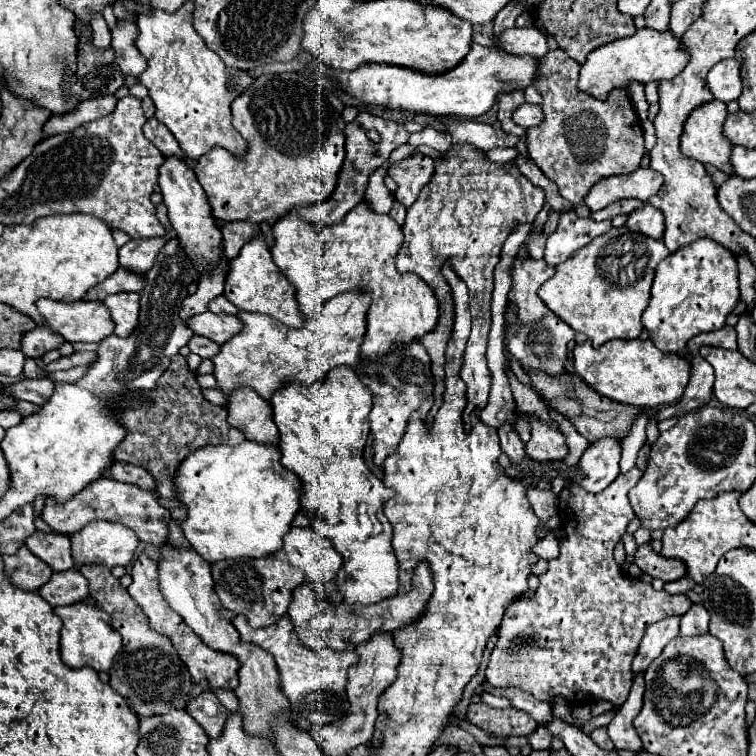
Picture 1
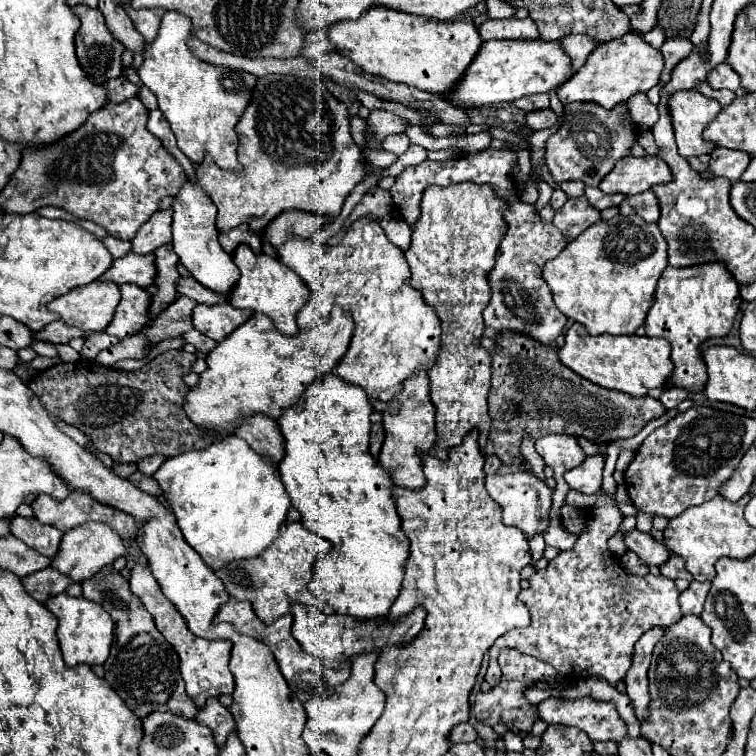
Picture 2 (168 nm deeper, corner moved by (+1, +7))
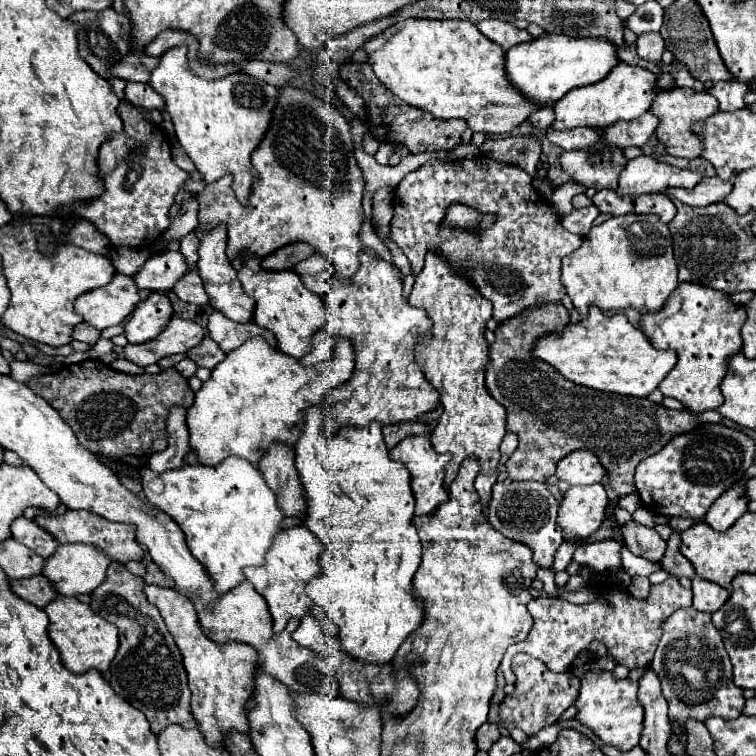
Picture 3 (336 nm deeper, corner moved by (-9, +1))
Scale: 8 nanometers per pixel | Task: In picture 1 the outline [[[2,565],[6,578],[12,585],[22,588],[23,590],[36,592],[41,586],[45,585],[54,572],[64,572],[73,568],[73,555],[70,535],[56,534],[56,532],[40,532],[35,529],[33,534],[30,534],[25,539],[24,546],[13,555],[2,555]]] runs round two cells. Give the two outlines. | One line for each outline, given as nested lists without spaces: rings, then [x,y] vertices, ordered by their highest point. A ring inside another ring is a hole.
[[[35,529],[35,532],[25,539],[24,546],[54,572],[64,572],[74,566],[70,535],[40,532]]]
[[[21,546],[13,555],[2,555],[2,565],[12,585],[30,592],[39,590],[54,574],[54,570],[36,558],[27,546]]]

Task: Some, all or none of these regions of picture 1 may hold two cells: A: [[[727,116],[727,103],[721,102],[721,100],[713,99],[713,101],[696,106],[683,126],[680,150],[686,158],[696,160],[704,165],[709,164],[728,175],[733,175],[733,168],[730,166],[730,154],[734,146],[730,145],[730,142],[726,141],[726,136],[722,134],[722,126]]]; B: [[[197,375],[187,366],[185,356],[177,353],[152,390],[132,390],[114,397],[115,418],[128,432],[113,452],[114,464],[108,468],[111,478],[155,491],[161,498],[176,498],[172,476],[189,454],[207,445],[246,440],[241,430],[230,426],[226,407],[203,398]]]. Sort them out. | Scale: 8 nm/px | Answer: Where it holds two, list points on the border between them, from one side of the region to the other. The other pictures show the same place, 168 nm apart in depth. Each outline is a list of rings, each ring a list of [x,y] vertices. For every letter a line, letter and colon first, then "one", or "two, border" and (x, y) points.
A: one
B: two, border (114, 463), (127, 462), (143, 467), (154, 479), (154, 490)

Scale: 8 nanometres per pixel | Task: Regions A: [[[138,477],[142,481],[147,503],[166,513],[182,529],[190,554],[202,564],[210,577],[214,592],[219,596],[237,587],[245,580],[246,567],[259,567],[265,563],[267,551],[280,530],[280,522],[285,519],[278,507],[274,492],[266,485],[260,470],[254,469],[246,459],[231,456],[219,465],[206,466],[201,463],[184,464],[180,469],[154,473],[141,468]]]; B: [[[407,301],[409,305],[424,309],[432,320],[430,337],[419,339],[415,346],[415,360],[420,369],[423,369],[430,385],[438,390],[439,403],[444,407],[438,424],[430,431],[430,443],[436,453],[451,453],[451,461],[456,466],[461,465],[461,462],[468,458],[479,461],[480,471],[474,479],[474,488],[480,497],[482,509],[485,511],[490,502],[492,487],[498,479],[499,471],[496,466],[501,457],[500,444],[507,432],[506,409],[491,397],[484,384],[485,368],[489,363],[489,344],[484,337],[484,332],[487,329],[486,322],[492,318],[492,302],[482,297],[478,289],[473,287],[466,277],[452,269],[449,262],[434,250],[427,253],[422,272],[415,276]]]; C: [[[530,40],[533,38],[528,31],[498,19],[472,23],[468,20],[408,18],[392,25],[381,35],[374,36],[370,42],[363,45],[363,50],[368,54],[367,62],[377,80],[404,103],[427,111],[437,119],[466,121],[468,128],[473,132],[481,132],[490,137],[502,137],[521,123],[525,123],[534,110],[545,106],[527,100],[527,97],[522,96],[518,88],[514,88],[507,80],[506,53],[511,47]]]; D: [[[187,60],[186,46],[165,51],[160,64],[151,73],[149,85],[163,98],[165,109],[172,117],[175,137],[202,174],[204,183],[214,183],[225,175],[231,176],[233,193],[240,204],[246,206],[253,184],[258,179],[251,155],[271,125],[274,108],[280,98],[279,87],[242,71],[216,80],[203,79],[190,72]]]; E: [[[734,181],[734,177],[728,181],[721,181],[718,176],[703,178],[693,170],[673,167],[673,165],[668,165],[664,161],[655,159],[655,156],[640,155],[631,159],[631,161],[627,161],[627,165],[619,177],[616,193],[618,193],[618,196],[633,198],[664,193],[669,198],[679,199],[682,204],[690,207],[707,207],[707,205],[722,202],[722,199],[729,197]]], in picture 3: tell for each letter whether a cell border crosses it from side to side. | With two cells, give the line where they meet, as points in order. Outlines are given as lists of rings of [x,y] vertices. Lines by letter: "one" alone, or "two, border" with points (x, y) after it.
A: one
B: one
C: two, border (475, 23), (475, 26), (483, 34), (507, 51)
D: one
E: two, border (702, 177), (691, 188), (667, 187), (663, 192)

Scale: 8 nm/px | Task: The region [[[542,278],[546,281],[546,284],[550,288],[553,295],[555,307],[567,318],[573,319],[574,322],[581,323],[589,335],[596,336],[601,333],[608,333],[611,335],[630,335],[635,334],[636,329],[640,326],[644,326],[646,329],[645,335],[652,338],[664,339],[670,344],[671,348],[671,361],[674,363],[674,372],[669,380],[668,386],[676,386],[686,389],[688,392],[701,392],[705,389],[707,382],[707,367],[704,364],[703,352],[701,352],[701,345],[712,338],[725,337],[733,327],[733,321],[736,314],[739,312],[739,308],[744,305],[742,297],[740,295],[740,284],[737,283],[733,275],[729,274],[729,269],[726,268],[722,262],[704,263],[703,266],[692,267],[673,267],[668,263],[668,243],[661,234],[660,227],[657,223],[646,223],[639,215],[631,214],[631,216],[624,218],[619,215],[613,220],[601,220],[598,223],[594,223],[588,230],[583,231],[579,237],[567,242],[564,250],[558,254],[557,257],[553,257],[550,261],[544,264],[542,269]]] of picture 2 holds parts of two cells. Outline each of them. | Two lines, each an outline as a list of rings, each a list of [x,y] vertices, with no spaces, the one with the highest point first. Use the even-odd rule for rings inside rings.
[[[639,215],[594,223],[579,237],[567,242],[564,250],[544,264],[542,278],[550,288],[555,307],[567,318],[581,323],[589,335],[601,333],[611,335],[635,334],[644,324],[646,314],[655,298],[659,277],[668,263],[668,243],[657,223],[646,223]]]
[[[722,262],[692,267],[667,266],[662,271],[643,326],[647,337],[661,338],[670,344],[674,372],[668,386],[684,388],[688,392],[705,389],[707,367],[700,347],[705,341],[725,337],[731,331],[734,317],[744,305],[740,289],[740,284]]]

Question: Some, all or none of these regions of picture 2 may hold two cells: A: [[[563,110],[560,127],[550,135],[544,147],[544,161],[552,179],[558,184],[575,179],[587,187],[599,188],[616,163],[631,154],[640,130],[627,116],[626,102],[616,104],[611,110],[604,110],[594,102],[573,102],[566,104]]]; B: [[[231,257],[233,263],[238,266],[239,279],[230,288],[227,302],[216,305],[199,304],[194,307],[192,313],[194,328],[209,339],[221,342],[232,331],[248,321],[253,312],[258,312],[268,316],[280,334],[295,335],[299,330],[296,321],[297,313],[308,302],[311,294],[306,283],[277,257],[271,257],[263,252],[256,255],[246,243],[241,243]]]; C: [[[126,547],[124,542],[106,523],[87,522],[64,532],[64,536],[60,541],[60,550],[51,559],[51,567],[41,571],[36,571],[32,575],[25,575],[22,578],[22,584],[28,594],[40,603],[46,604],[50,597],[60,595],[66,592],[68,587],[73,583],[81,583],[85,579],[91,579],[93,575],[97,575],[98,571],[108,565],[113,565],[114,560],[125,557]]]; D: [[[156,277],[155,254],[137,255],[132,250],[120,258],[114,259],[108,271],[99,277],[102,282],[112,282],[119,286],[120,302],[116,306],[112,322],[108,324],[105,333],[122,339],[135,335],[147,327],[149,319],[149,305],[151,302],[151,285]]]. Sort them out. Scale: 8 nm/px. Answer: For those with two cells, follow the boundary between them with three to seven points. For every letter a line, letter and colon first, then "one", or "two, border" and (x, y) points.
A: one
B: two, border (227, 302), (238, 308), (246, 308), (253, 311)
C: two, border (51, 567), (53, 566), (60, 570), (75, 581)
D: two, border (119, 286), (125, 283), (132, 283), (149, 289)

